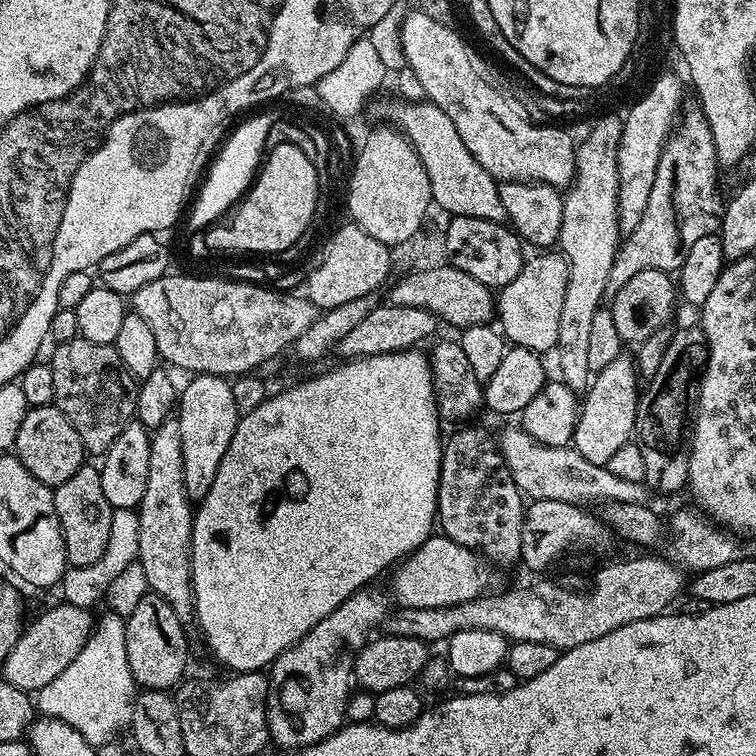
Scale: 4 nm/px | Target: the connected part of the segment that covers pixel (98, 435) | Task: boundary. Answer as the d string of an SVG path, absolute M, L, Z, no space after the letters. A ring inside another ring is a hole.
M79 338L56 344L50 363L54 374L54 403L78 430L85 453L104 454L136 415L137 381L126 370L115 346Z

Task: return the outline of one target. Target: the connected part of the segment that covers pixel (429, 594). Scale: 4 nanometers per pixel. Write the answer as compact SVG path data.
M433 534L420 548L405 556L391 573L390 596L395 603L397 600L400 608L434 610L458 606L462 602L481 599L487 593L484 591L488 588L488 569L489 565L471 549L446 535Z

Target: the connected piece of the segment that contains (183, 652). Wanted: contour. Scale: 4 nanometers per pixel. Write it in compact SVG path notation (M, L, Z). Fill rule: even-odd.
M147 594L126 618L126 659L130 662L130 674L141 689L172 690L185 679L188 636L184 632L187 632L186 626L178 614L174 614L160 596Z

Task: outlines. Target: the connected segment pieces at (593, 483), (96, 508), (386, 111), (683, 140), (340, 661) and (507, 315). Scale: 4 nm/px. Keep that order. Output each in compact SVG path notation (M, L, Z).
M523 427L508 428L501 436L499 434L498 445L517 484L517 490L532 500L557 500L581 506L603 506L607 503L622 502L638 504L645 499L644 484L626 482L624 478L610 474L605 465L586 462L586 458L582 458L582 454L578 454L574 447L555 448L539 444L537 440L530 438L530 434L524 432Z
M86 462L66 482L54 489L54 510L58 510L58 522L62 530L62 538L66 546L66 558L71 567L91 566L98 562L102 554L106 554L106 542L110 542L110 518L113 508L106 502L106 494L102 490L100 469L92 462Z
M427 99L420 100L384 100L380 104L381 121L387 122L396 131L401 132L403 136L414 146L422 166L426 170L426 178L430 178L430 190L432 191L433 205L442 211L448 212L449 217L465 216L466 218L486 218L490 222L505 223L508 219L506 209L502 207L502 198L500 197L500 184L482 166L478 166L478 158L466 150L466 142L454 130L454 122L438 110L438 106L429 104Z
M685 111L668 137L662 158L658 158L658 174L654 174L650 202L646 202L646 210L642 210L642 222L623 237L616 249L605 297L616 296L618 290L622 290L634 274L642 274L642 270L679 273L682 262L686 262L686 250L690 250L698 238L719 233L726 200L723 195L720 197L720 184L716 181L718 165L708 123L703 111L695 111Z
M376 586L359 588L270 665L266 718L273 745L293 750L308 748L344 727L348 700L354 694L356 656L373 635L372 628L379 629L390 614L388 604L387 591L379 592Z
M556 250L532 255L525 259L522 270L518 270L518 278L499 289L495 297L495 315L498 320L500 316L498 327L509 345L547 354L555 349L558 342L558 322L562 315L562 301L566 298L568 263Z

